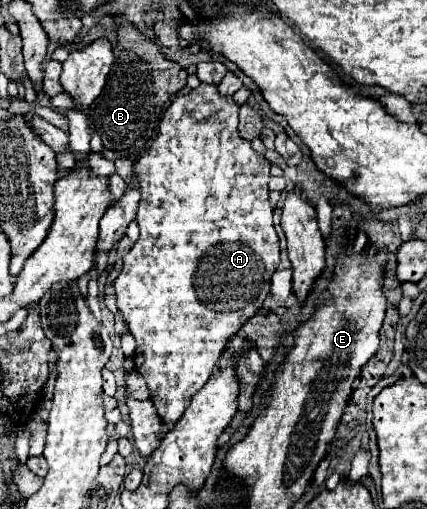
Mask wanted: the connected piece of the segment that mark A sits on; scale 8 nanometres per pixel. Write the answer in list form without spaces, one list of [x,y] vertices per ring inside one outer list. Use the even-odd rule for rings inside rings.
[[[200,82],[198,88],[192,88],[186,96],[176,96],[172,100],[172,104],[168,106],[168,110],[164,112],[164,118],[158,126],[158,136],[154,138],[150,152],[146,152],[138,164],[134,166],[138,180],[140,180],[140,190],[142,190],[142,200],[138,206],[138,214],[136,214],[136,222],[140,226],[140,238],[138,242],[130,248],[130,252],[124,256],[124,266],[120,276],[114,280],[114,290],[116,290],[116,306],[120,310],[120,314],[124,316],[126,326],[130,328],[134,340],[136,340],[136,352],[134,352],[134,364],[136,364],[136,372],[140,376],[144,376],[144,380],[148,382],[148,390],[150,390],[150,400],[156,406],[156,412],[160,414],[162,422],[166,422],[168,426],[176,424],[184,410],[190,404],[190,398],[208,382],[212,368],[216,366],[216,360],[220,356],[220,352],[226,346],[226,340],[232,338],[234,334],[238,334],[238,330],[242,328],[242,324],[256,314],[256,310],[264,304],[264,298],[270,292],[270,278],[274,274],[274,270],[280,264],[280,240],[278,234],[274,230],[272,224],[272,206],[268,200],[268,180],[270,180],[270,164],[266,162],[264,156],[256,154],[250,146],[248,140],[242,140],[242,136],[238,136],[238,110],[240,106],[234,102],[232,96],[222,96],[218,92],[216,84],[206,84]],[[198,286],[218,286],[226,290],[226,294],[230,296],[230,286],[232,286],[232,310],[214,310],[210,308],[210,304],[202,302],[198,296]]]

